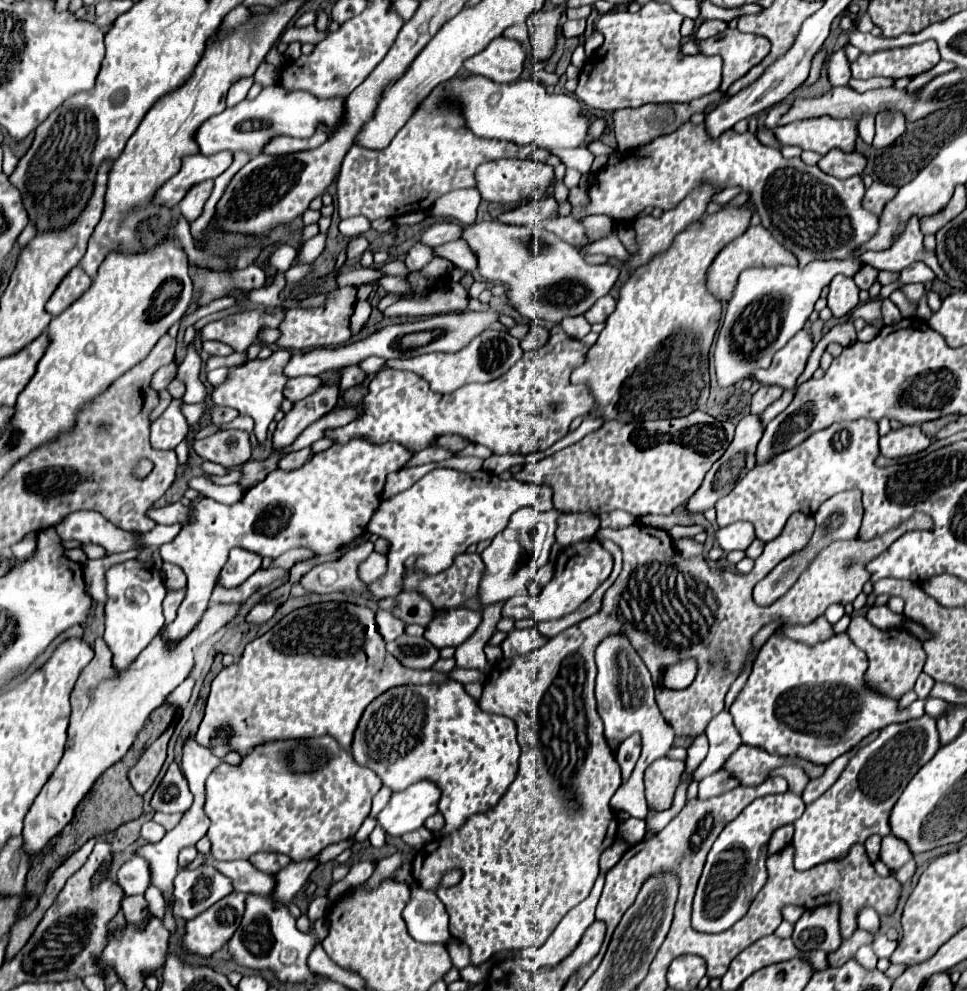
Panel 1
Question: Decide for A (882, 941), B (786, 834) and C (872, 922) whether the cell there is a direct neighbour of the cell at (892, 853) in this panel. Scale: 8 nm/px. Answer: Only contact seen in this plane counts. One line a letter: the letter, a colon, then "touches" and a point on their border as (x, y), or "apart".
A: apart
B: apart
C: apart

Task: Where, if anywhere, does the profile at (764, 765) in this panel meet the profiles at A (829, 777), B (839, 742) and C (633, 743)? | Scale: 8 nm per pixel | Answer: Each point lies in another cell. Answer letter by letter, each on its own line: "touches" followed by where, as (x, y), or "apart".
A: touches (819, 775)
B: touches (783, 758)
C: apart

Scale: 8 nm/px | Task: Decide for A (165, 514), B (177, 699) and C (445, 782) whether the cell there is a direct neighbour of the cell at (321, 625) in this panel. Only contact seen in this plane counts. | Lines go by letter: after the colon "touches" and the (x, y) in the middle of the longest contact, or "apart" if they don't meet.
A: apart
B: apart
C: touches (383, 694)

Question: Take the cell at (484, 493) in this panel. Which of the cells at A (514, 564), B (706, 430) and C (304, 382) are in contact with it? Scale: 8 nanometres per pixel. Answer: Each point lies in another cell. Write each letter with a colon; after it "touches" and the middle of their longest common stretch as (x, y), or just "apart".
A: touches (514, 512)
B: touches (539, 484)
C: apart

